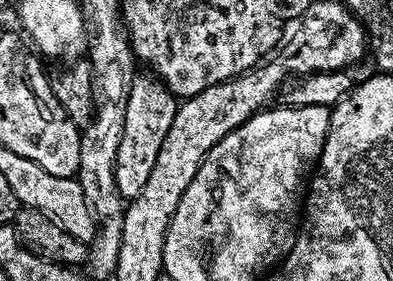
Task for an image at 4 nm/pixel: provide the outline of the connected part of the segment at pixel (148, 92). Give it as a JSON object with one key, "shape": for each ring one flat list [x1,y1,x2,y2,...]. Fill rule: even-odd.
{"shape":[[138,75,132,81,122,127,122,143,118,143,114,163,114,183,125,199,136,197,146,184,146,178,158,159,158,151,162,151,162,139,166,139,166,131,170,131,170,123,174,123,178,104,177,98,173,97,159,77,147,76]]}

